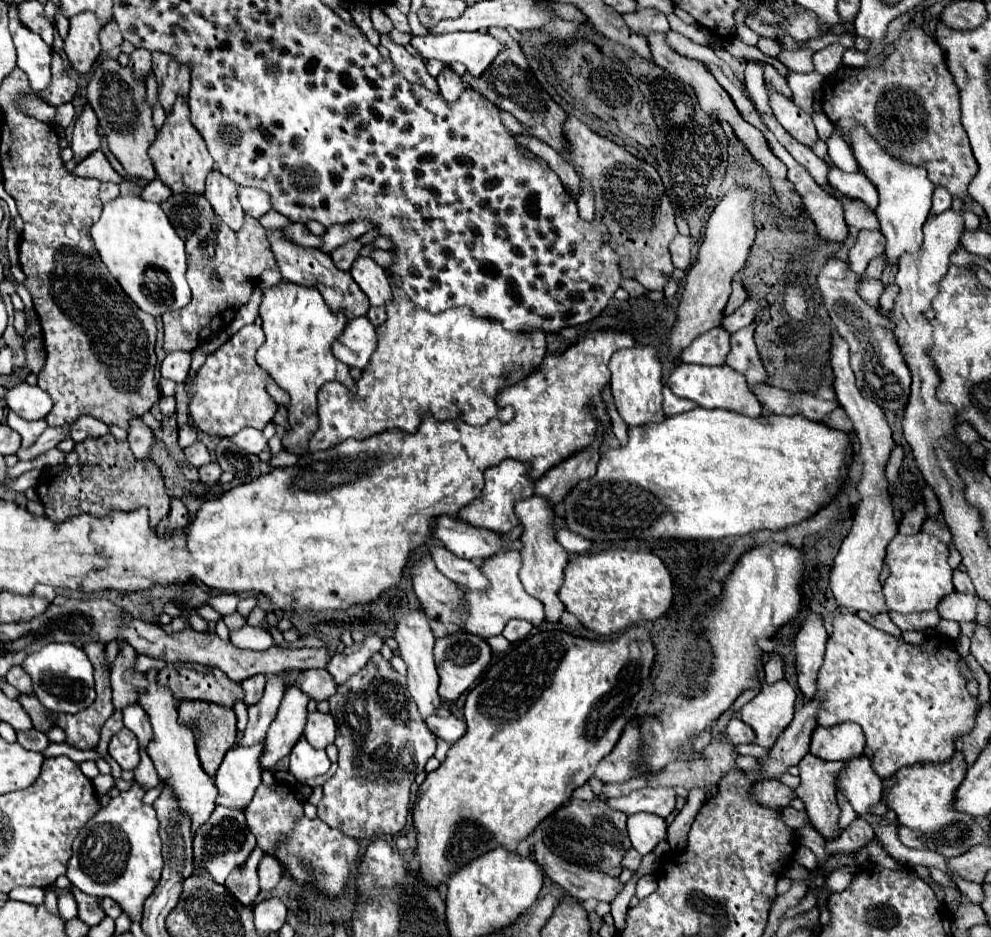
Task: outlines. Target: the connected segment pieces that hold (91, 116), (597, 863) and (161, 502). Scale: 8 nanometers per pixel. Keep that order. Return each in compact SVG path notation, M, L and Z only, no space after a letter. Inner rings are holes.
M87 104L83 108L83 114L77 118L75 128L73 128L71 150L73 150L73 158L77 162L87 158L91 152L95 152L101 146L101 136L97 134L97 126L99 126L97 116L95 116L93 108Z
M595 798L591 802L571 800L567 806L559 808L541 822L543 844L561 858L567 858L569 862L575 862L583 868L591 868L591 870L599 868L611 876L619 876L621 858L631 848L625 822L627 816L619 810L611 810L601 798Z
M113 436L87 440L75 446L73 456L67 462L45 468L37 482L37 496L45 504L45 514L53 522L65 522L75 514L93 514L95 518L105 518L115 510L133 512L139 508L149 510L151 530L167 518L171 498L165 492L163 476L155 464L143 466L127 444L117 444Z

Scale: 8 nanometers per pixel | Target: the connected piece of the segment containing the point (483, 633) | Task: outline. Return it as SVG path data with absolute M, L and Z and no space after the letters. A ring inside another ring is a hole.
M501 548L497 554L483 558L483 564L479 568L481 574L489 580L487 590L471 590L467 586L457 584L459 590L463 592L463 600L467 604L467 612L465 612L467 616L463 616L463 622L461 622L461 628L465 632L477 634L481 638L491 638L495 634L501 634L507 620L511 620L511 618L523 618L523 620L531 622L533 626L543 624L543 620L545 620L543 602L525 592L525 588L519 580L519 568L521 568L519 550Z

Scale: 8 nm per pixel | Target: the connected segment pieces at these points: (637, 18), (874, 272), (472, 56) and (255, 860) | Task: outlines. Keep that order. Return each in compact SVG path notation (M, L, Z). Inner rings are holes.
M639 10L639 12L631 12L623 16L627 28L633 33L647 36L651 32L667 32L669 30L669 22L665 18L665 14L661 14L659 10Z
M881 254L879 258L873 258L873 260L869 262L869 266L867 266L867 274L873 276L873 278L879 278L879 276L881 276L881 270L883 270L883 266L885 266L887 262L889 262L889 260L887 260L885 254Z
M455 32L443 36L413 36L411 46L427 60L435 58L443 64L463 62L471 76L479 76L493 58L505 50L505 42L493 38L489 32Z
M255 846L249 860L243 866L237 866L231 872L231 876L225 880L225 886L231 890L231 894L235 894L235 898L239 898L239 902L245 902L247 906L253 906L257 902L257 894L259 894L257 866L261 858L263 858L263 850Z

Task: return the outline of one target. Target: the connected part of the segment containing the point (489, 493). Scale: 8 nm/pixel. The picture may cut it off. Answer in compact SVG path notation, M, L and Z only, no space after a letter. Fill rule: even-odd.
M503 460L497 466L491 466L485 470L485 488L481 492L481 496L471 502L471 506L465 506L459 510L459 518L471 526L477 528L487 528L493 532L509 532L513 530L519 522L515 518L513 512L513 504L515 498L527 498L527 494L535 492L535 480L529 476L531 466L525 462L517 462L517 460Z

